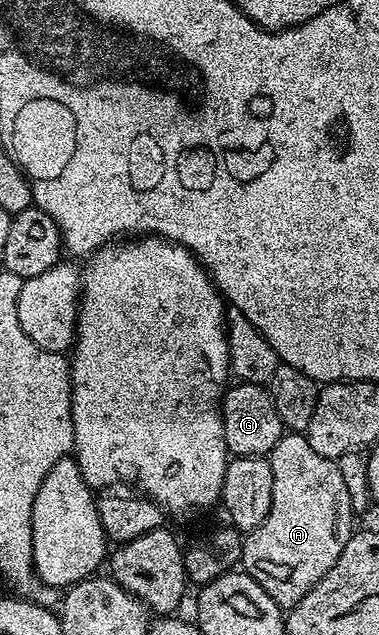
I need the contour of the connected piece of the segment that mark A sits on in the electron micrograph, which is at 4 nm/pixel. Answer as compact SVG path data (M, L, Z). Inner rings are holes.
M307 435L281 436L270 459L274 474L274 502L270 502L270 514L266 522L243 537L242 568L254 578L254 582L258 582L258 586L262 586L262 590L266 590L266 594L270 594L270 598L274 598L281 609L290 610L328 573L330 566L338 562L354 531L354 513L339 463L316 453L314 446L310 446Z

